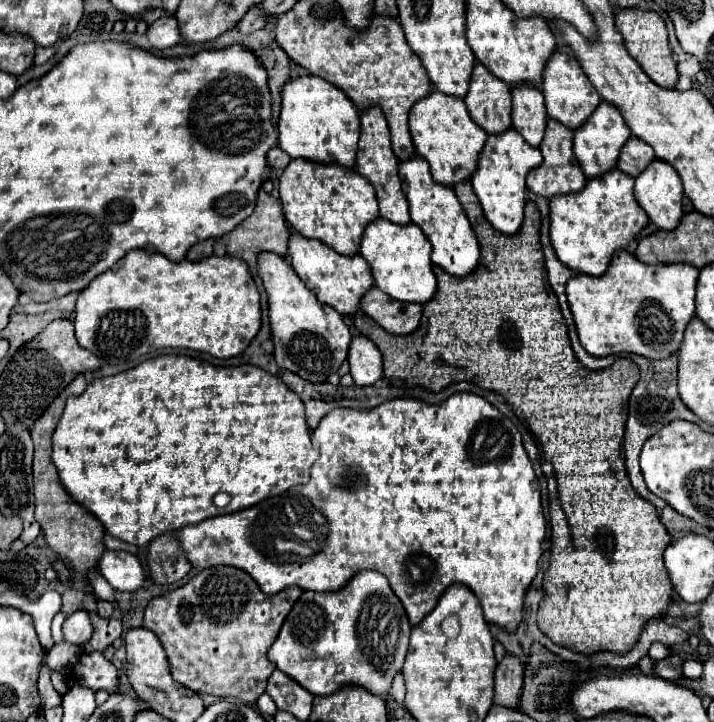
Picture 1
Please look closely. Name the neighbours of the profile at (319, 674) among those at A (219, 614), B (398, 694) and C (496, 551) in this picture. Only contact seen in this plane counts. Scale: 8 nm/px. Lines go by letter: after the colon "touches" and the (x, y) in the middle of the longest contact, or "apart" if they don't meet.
A: touches (279, 632)
B: touches (392, 681)
C: touches (387, 581)

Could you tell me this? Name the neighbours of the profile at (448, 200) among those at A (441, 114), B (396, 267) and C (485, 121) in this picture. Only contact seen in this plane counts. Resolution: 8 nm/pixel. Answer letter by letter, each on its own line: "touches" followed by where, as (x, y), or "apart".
A: touches (431, 172)
B: touches (427, 239)
C: apart

